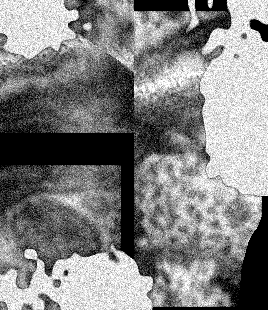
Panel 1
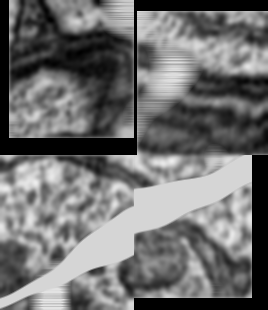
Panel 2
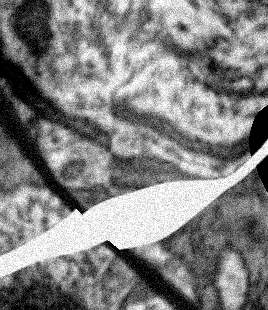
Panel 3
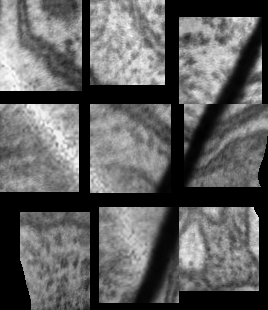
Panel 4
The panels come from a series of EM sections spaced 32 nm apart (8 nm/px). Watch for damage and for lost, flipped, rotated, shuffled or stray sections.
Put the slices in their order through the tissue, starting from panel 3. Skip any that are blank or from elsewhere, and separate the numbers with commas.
3, 4, 1, 2

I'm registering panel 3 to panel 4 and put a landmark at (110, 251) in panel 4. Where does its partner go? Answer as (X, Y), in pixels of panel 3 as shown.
(100, 267)

